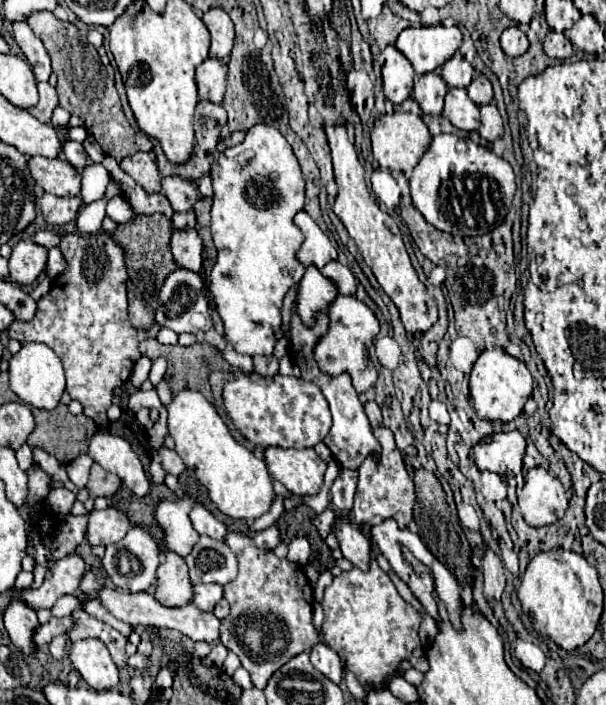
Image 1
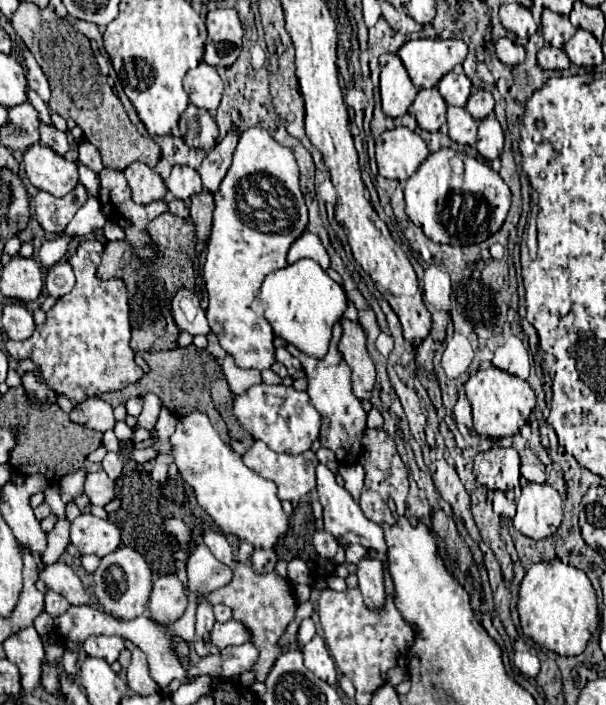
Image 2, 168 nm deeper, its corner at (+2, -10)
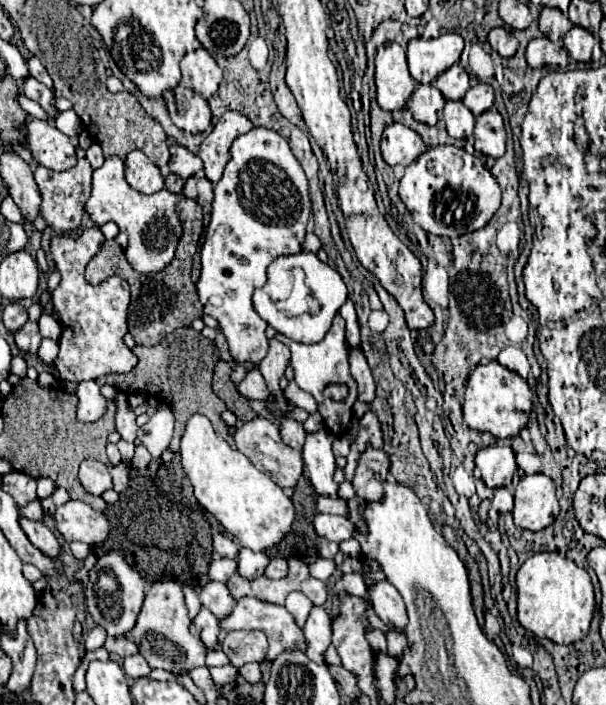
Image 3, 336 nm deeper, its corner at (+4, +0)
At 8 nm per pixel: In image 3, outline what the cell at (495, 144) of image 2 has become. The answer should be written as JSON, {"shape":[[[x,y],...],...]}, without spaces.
{"shape":[[[492,106],[490,110],[486,110],[484,114],[480,114],[476,118],[474,148],[476,148],[476,152],[480,152],[484,156],[500,158],[504,154],[504,146],[506,146],[504,122],[502,122],[502,116],[498,114],[498,110]]]}

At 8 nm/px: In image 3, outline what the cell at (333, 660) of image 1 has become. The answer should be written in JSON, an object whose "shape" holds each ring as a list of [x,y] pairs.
{"shape":[[[314,606],[312,614],[304,626],[304,638],[306,638],[306,656],[314,660],[316,664],[324,664],[324,654],[330,646],[332,638],[332,620],[326,614],[322,606]]]}

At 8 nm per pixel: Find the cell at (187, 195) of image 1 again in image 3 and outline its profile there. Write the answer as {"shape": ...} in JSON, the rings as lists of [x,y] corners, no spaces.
{"shape":[[[172,144],[170,146],[170,162],[168,162],[168,168],[170,168],[172,174],[180,176],[182,180],[188,180],[196,172],[200,172],[204,166],[202,166],[200,158],[194,152],[190,152],[190,150],[182,148],[182,146]]]}

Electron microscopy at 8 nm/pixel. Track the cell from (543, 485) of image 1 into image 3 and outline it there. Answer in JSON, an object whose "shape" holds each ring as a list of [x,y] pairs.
{"shape":[[[546,474],[520,478],[514,492],[514,524],[526,530],[544,530],[560,512],[556,486]]]}

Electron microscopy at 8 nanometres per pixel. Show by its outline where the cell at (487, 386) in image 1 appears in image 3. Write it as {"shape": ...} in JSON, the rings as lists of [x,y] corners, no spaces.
{"shape":[[[496,360],[488,364],[480,364],[472,370],[466,382],[466,392],[464,392],[464,424],[468,428],[474,428],[478,432],[490,432],[496,438],[512,438],[528,424],[532,410],[532,390],[526,384],[526,380],[498,364]]]}

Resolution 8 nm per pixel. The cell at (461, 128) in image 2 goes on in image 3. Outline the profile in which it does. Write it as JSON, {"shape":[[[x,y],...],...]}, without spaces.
{"shape":[[[448,100],[444,106],[446,130],[452,138],[468,138],[474,128],[474,114],[460,100]]]}

